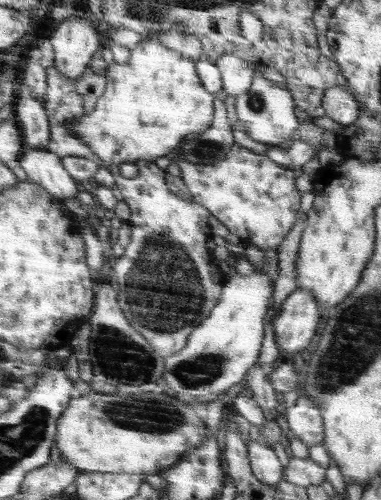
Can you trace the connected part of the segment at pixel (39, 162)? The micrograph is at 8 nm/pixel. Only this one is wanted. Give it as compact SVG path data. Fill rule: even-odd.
M32 149L18 161L23 172L61 201L79 195L78 181L69 173L64 157L52 151Z

